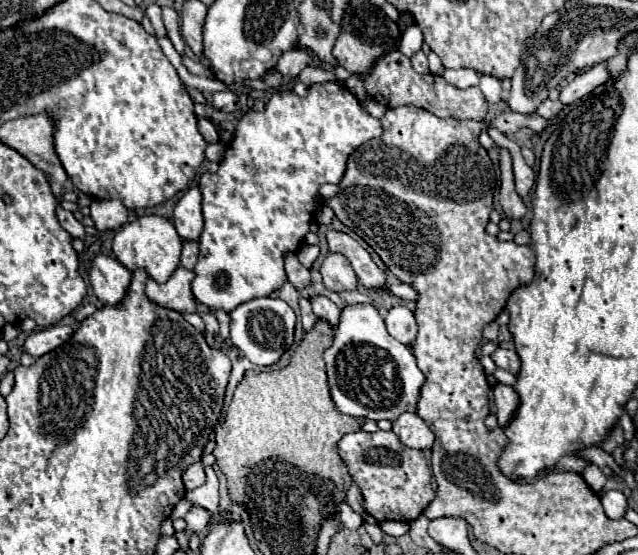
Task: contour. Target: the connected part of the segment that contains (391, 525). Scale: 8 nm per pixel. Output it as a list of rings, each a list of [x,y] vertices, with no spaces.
[[[379,522],[381,530],[389,536],[403,536],[409,532],[409,524],[407,522]]]

